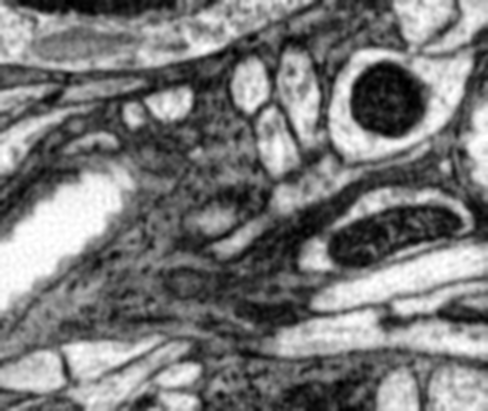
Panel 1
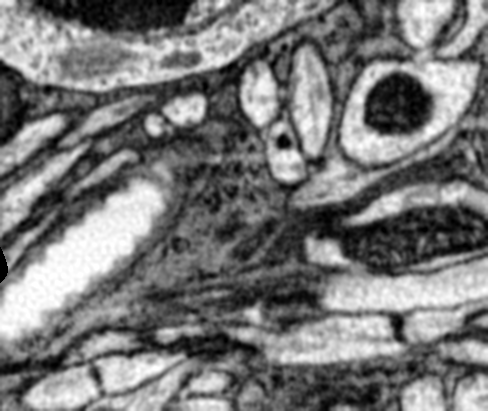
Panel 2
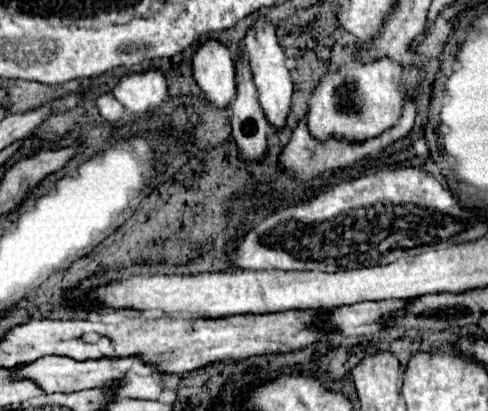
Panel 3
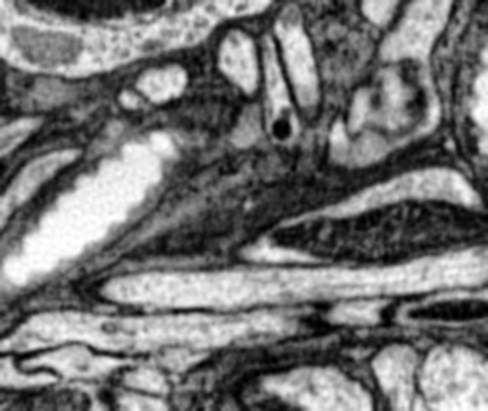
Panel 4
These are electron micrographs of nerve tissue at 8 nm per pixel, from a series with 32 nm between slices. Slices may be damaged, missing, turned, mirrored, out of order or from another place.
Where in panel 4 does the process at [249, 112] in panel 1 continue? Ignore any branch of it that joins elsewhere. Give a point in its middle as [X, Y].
[237, 57]

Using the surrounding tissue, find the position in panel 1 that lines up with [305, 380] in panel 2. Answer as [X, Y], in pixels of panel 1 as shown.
[275, 371]

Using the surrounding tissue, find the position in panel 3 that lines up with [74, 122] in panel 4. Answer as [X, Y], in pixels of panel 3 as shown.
[55, 126]

